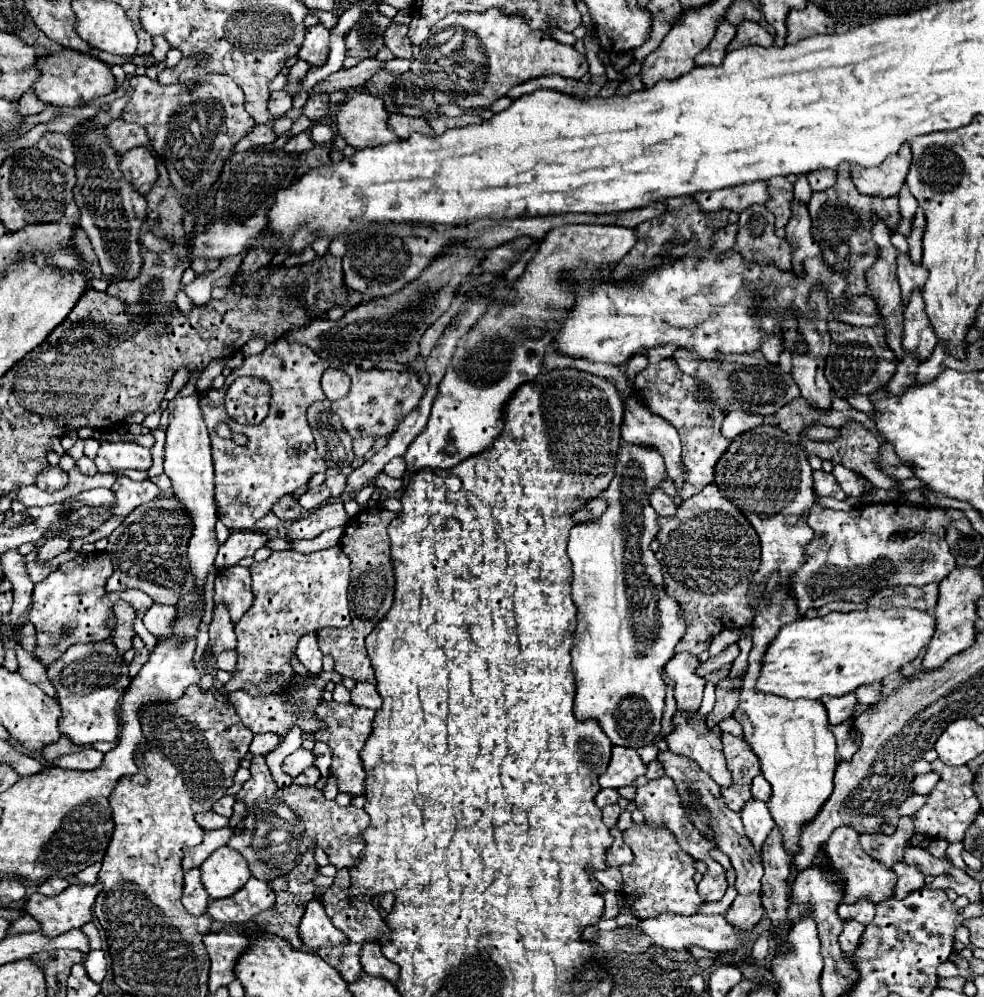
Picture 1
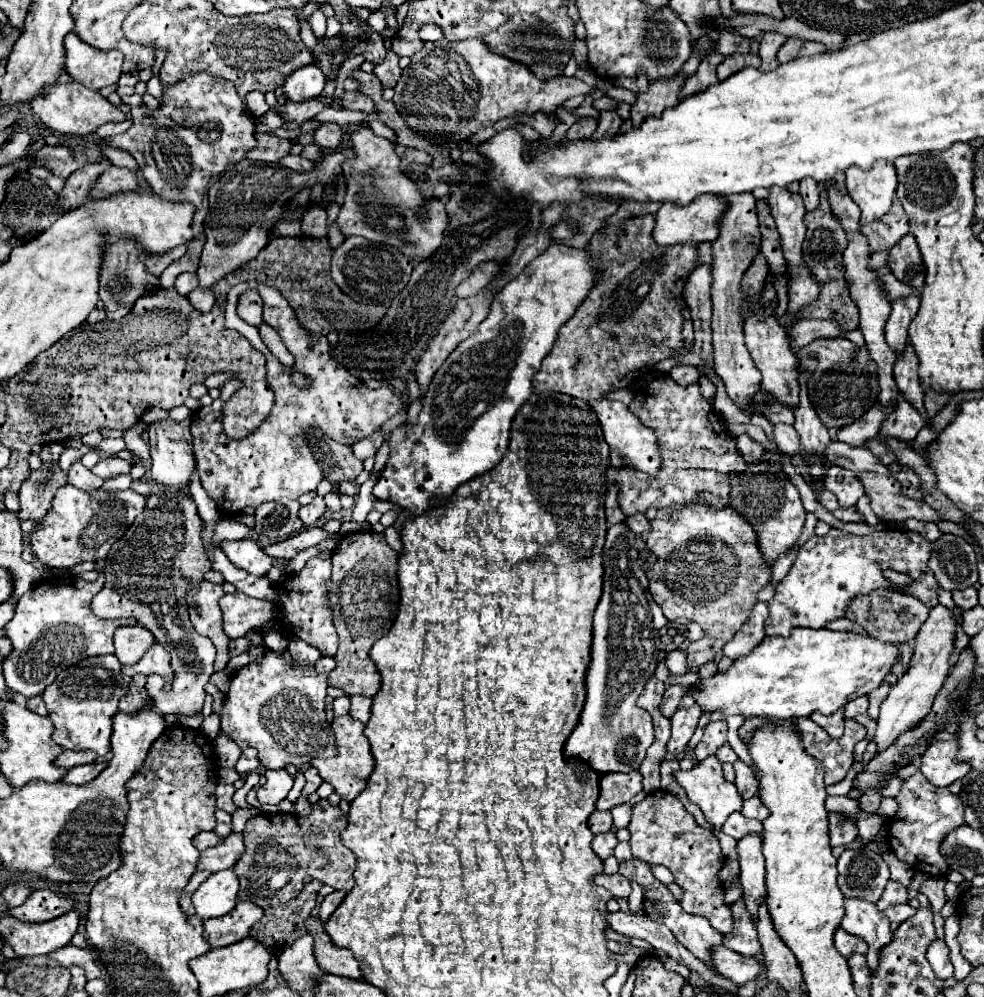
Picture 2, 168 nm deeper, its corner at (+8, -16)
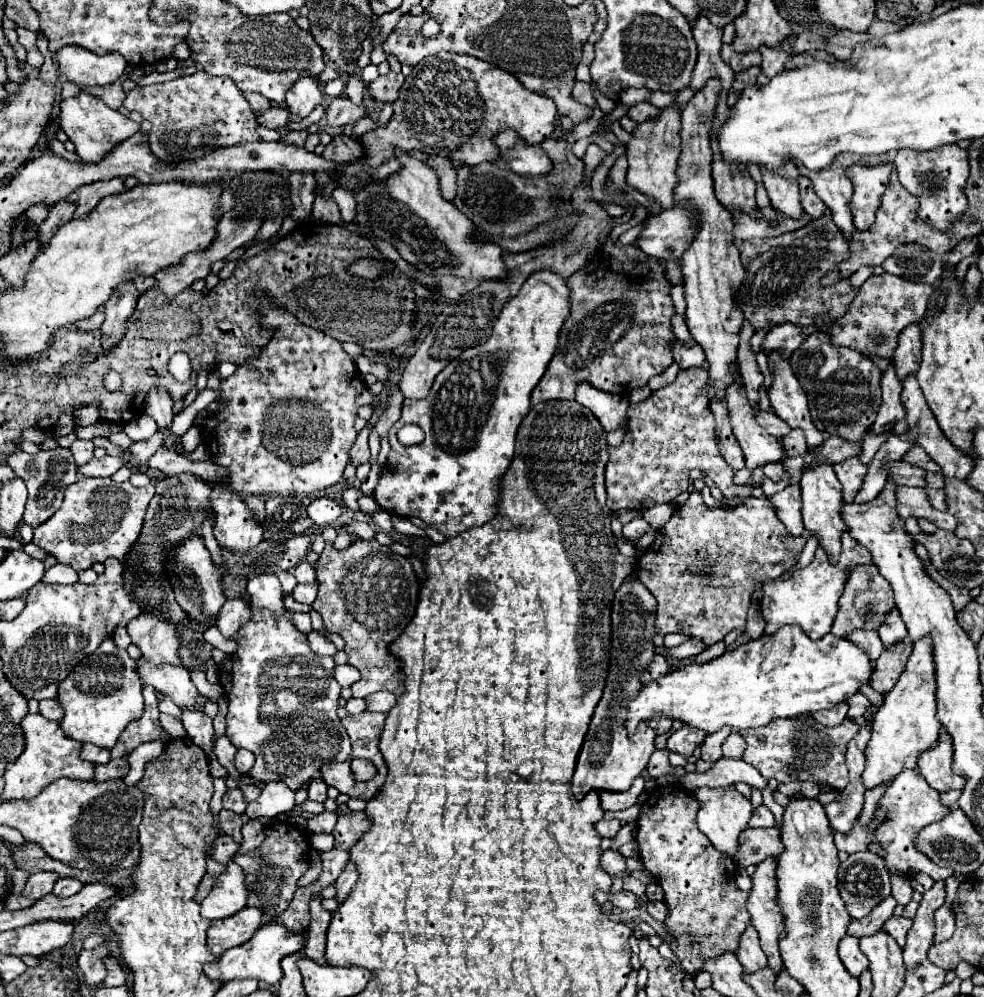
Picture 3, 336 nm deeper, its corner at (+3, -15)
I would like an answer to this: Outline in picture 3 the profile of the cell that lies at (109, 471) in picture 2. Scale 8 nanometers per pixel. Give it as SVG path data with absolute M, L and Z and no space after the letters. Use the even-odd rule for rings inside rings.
M106 455L104 459L88 461L84 467L78 467L78 471L86 477L112 477L122 465L124 465L124 461L120 457Z

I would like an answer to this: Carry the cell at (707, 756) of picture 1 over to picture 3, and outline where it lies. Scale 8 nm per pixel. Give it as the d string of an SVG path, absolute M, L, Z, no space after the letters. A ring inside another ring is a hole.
M730 785L730 787L716 787L716 789L700 787L700 789L696 789L696 799L700 803L698 829L710 839L710 843L718 851L724 851L730 857L734 857L734 853L738 851L738 835L748 825L750 815L752 815L750 799L746 799L742 793L738 793L734 789L734 785Z

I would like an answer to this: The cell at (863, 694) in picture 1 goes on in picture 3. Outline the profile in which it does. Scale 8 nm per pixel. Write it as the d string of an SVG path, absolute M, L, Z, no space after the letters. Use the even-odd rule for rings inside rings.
M856 693L856 695L852 695L852 699L848 699L846 701L848 705L850 705L850 711L848 711L848 717L862 717L868 709L870 709L870 701L868 701L868 697L866 695L862 695L862 693Z

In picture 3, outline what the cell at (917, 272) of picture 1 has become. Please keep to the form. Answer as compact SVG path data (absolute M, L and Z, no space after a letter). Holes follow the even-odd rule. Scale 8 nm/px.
M918 323L908 325L900 337L898 337L898 347L894 351L894 363L896 363L896 373L900 377L900 381L908 375L908 373L916 373L918 365L920 365L920 327Z

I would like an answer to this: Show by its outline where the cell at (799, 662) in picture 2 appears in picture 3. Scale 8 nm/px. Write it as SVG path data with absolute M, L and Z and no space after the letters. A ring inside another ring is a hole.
M784 625L774 635L762 635L756 641L748 641L736 651L724 653L710 663L670 671L662 679L648 683L646 687L642 687L640 695L632 703L628 703L626 729L628 735L632 735L640 721L648 721L656 713L680 719L686 725L704 729L706 733L714 733L724 725L730 725L738 731L748 727L762 727L776 717L796 717L804 713L816 713L820 709L832 709L836 703L848 701L856 691L860 691L862 685L870 683L874 673L876 665L872 663L868 653L848 639L826 633L820 641L812 641L808 635L804 635L802 627Z

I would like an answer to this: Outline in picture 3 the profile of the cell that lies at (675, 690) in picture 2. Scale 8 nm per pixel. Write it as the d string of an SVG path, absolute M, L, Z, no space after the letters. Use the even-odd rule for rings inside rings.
M654 715L652 721L650 721L650 727L652 727L656 733L666 733L666 731L670 731L670 727L672 727L672 719L670 719L670 717L664 717L664 715Z

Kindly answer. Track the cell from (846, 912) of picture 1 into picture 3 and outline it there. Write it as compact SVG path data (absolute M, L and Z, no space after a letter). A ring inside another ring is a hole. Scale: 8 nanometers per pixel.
M846 935L846 937L840 941L840 959L842 959L844 967L846 967L854 977L858 977L860 971L864 971L864 969L868 967L868 959L866 959L866 955L860 951L858 939L852 937L852 935Z

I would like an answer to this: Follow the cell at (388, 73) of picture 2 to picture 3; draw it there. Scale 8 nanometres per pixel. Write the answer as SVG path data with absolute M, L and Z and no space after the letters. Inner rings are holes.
M390 71L388 75L380 75L372 83L368 83L368 91L370 91L370 97L378 101L396 101L402 83L404 83L404 75Z

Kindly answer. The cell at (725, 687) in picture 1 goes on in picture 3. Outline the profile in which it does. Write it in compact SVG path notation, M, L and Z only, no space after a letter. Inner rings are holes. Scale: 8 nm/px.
M722 727L720 731L716 731L716 733L710 733L706 739L704 739L704 743L702 743L702 759L704 761L718 761L720 757L722 757L722 743L724 743L724 739L730 735L730 727Z

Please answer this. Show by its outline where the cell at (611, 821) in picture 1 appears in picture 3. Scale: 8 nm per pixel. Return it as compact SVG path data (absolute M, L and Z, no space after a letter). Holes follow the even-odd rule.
M606 849L606 851L602 851L602 861L600 861L600 865L604 867L606 873L622 877L624 871L626 871L626 857L624 857L620 851Z

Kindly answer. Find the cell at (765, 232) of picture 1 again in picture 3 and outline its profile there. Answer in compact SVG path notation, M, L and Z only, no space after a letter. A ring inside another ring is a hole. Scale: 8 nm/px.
M770 351L768 353L768 363L770 363L770 375L772 375L772 385L768 387L768 397L772 403L772 411L784 419L790 427L802 427L806 433L806 443L808 447L818 447L824 443L824 435L816 431L810 411L808 411L808 397L804 389L800 387L790 361L782 357L780 351Z

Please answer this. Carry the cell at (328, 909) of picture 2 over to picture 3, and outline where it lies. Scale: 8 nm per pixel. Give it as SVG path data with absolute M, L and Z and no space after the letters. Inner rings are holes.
M348 861L346 869L340 873L340 877L338 877L338 881L336 881L336 891L338 891L338 893L336 893L336 899L338 899L338 903L344 903L344 901L348 899L348 895L352 893L356 881L358 881L358 871L356 871L354 863Z

